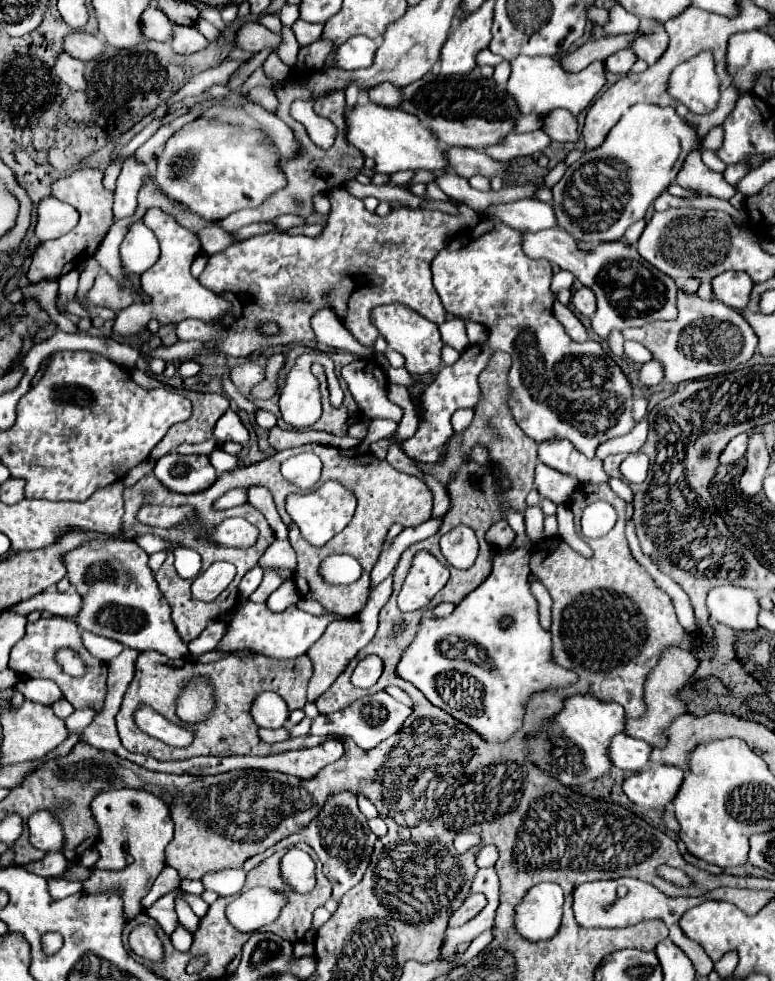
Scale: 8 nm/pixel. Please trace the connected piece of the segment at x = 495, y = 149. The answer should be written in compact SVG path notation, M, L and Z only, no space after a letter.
M530 131L530 133L508 133L506 139L502 139L498 145L490 145L484 149L488 157L500 163L508 163L514 157L524 157L538 153L550 145L550 137L542 131Z

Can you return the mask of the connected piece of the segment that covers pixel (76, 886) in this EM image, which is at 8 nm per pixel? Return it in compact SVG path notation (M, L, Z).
M48 879L48 893L50 893L50 897L54 897L54 899L64 899L64 897L68 897L68 895L74 895L74 893L78 893L78 891L82 891L82 883L80 881L72 881L72 879Z

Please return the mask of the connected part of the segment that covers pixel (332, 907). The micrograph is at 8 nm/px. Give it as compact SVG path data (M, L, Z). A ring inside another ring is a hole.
M338 791L338 793L334 793L334 795L326 801L326 805L322 807L320 815L318 815L306 829L302 829L300 833L296 833L296 835L292 835L292 837L282 839L278 845L266 849L266 851L260 853L260 855L250 857L250 859L244 863L242 869L244 869L244 871L250 871L250 869L254 869L262 859L270 857L274 851L292 847L292 845L296 845L298 841L308 843L308 845L318 853L320 861L324 863L324 873L326 873L326 877L328 877L330 883L332 883L332 895L330 895L330 899L326 901L324 907L326 907L330 913L334 913L334 911L338 909L338 903L340 903L342 895L344 895L348 889L352 889L352 887L362 879L362 875L364 875L364 871L366 871L366 867L368 867L368 863L370 863L370 853L372 853L374 841L376 841L376 835L370 831L366 817L364 817L364 815L360 813L360 809L358 809L356 795L354 795L352 791Z

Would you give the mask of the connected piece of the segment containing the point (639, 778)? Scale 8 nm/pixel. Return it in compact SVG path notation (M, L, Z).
M656 765L626 777L622 789L628 795L628 799L636 805L658 809L674 799L674 793L678 791L682 777L684 771L676 765Z

